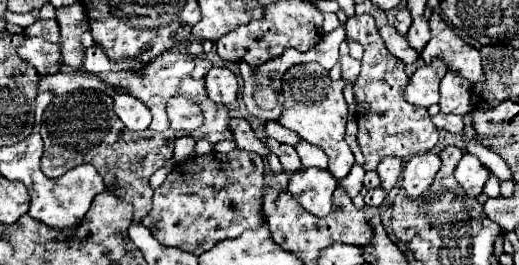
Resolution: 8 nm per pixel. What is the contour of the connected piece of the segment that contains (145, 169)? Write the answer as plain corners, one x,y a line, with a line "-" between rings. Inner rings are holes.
76,90
56,96
44,110
40,134
44,140
42,172
48,178
58,178
78,164
96,166
108,190
134,206
134,222
140,222
150,212
154,192
148,180
172,158
176,140
166,132
130,132
122,120
118,120
112,96
100,90

